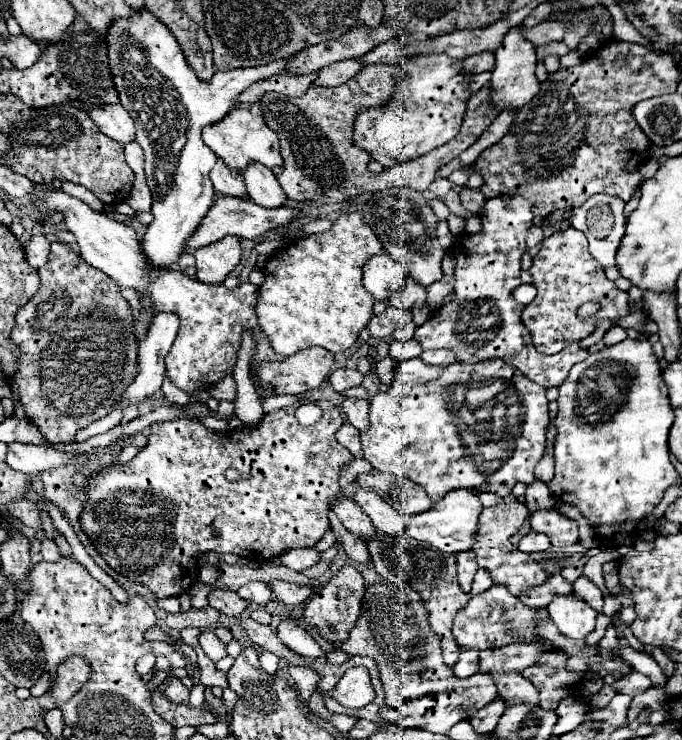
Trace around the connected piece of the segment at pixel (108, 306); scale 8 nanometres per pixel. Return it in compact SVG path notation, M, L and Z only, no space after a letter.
M51 243L51 253L47 257L47 263L39 269L39 277L41 277L41 287L33 295L33 299L25 307L19 309L17 323L11 333L11 339L21 349L19 371L15 375L15 383L17 383L17 389L21 395L21 405L25 409L27 419L39 427L39 431L45 435L45 439L49 443L71 443L79 429L91 425L93 421L97 421L113 411L113 407L119 403L121 395L125 393L125 387L129 387L129 383L133 383L133 379L137 375L137 347L139 347L139 343L137 343L137 339L133 339L133 311L131 311L129 303L125 301L125 297L119 293L119 287L111 279L107 279L107 275L103 271L97 271L91 265L87 265L81 259L81 255L75 253L67 243Z

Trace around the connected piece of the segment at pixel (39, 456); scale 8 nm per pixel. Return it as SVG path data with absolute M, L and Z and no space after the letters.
M9 443L5 463L21 473L37 475L49 469L55 469L63 463L71 463L75 457L71 453L59 453L55 449L37 447L37 445L23 445L23 443Z

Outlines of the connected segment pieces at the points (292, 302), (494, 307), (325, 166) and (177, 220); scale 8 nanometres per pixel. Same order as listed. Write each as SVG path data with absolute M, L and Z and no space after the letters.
M349 213L341 215L329 231L303 237L273 253L269 261L263 265L265 283L259 289L261 297L257 303L257 317L261 329L271 339L275 353L289 357L313 345L323 347L329 353L343 353L345 349L349 349L373 315L373 297L361 285L361 269L371 255L377 255L381 251L383 245L379 243L371 227L361 219L361 215Z
M521 195L513 197L513 199L487 199L481 207L481 223L483 229L477 235L459 235L455 241L455 305L453 309L441 309L439 313L435 313L427 323L423 323L417 331L415 331L415 339L421 343L423 349L451 349L459 355L461 361L465 363L479 363L491 357L501 357L507 363L511 363L513 367L517 367L525 377L533 379L535 383L543 385L543 387L559 387L561 383L565 383L571 367L579 361L585 361L589 357L589 351L585 347L581 347L579 343L573 343L569 347L565 347L565 351L557 353L557 355L543 355L539 353L533 343L531 343L531 335L527 331L527 327L521 321L521 311L523 305L517 303L513 299L513 289L521 285L521 255L525 253L525 237L529 227L533 225L533 203L529 199L521 199Z
M367 65L353 79L333 89L309 87L307 93L301 97L287 97L281 93L263 95L259 107L265 123L279 135L281 141L281 155L285 163L277 179L289 199L325 205L343 203L361 193L381 191L389 187L411 187L425 191L433 183L437 169L471 147L499 115L497 111L493 111L493 103L489 103L489 87L485 85L471 95L467 103L467 115L457 137L421 159L398 163L384 174L369 173L367 163L371 161L371 156L353 143L353 121L365 107L385 105L393 95L399 75L401 69L397 65Z
M133 11L129 19L119 19L113 23L113 27L107 33L109 43L109 65L113 73L115 87L119 91L121 105L129 111L129 115L135 121L137 127L137 143L141 145L145 153L145 173L147 173L147 185L153 193L153 209L155 215L153 223L149 225L147 233L143 235L143 251L149 263L157 269L171 267L179 259L179 255L185 251L185 241L193 235L193 231L199 227L201 219L213 205L213 183L209 179L209 171L217 163L217 155L203 143L201 131L203 127L211 123L219 123L237 103L237 97L255 81L269 79L283 71L285 61L275 61L261 67L245 67L245 69L233 69L233 71L215 71L213 81L201 81L195 71L189 67L177 39L173 33L155 19L149 11Z

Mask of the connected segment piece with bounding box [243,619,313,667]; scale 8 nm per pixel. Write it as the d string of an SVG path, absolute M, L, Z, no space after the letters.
M245 619L243 621L243 627L247 631L247 635L251 637L251 641L267 651L271 651L273 655L277 655L279 659L287 661L289 665L299 665L299 667L309 667L313 665L313 659L305 659L297 653L289 653L289 649L285 649L285 645L281 643L281 639L277 637L277 633L271 629L271 627L265 627L265 625L259 625L257 621L253 619Z

